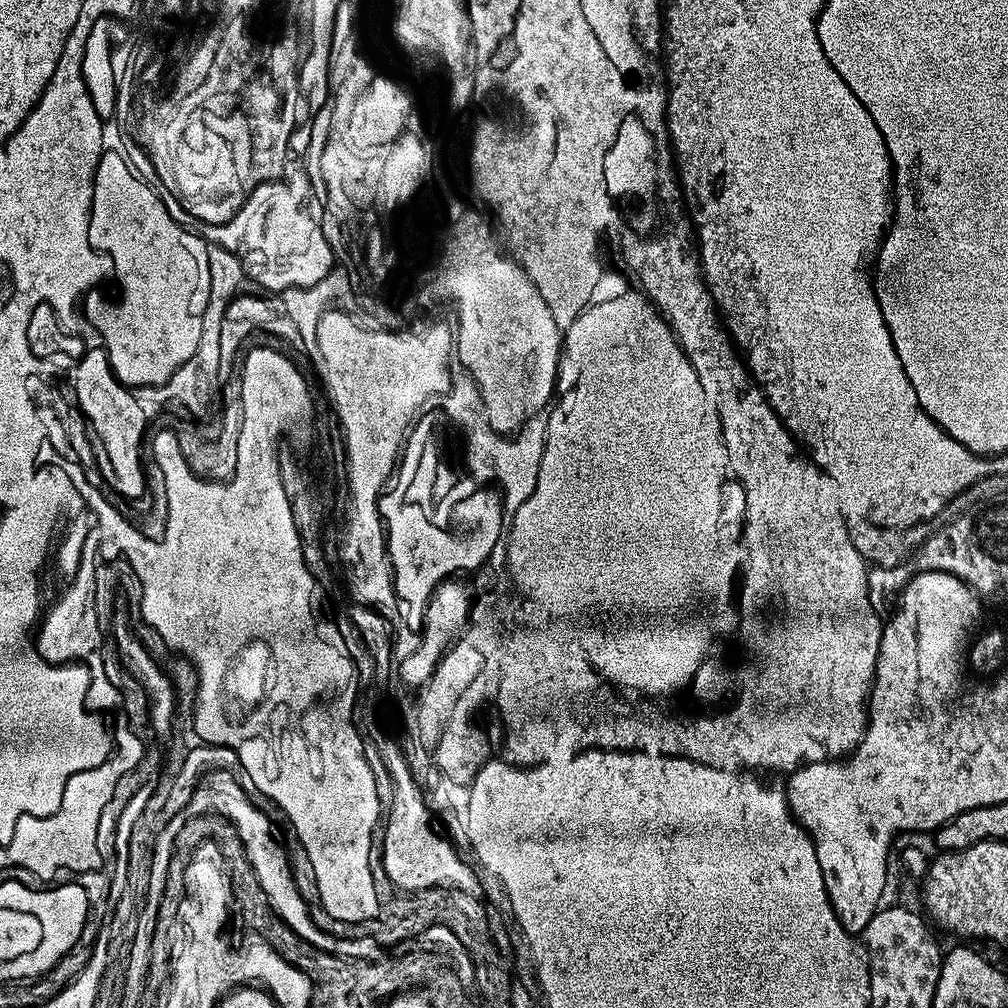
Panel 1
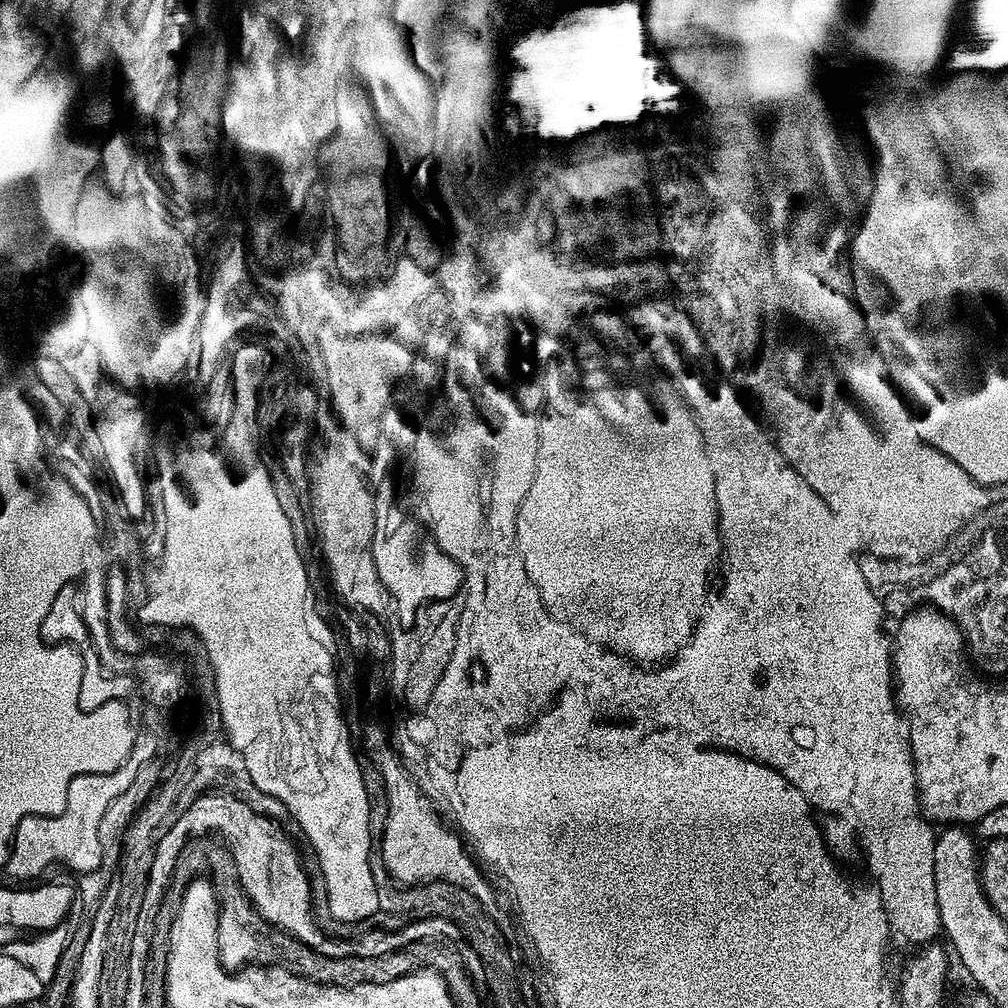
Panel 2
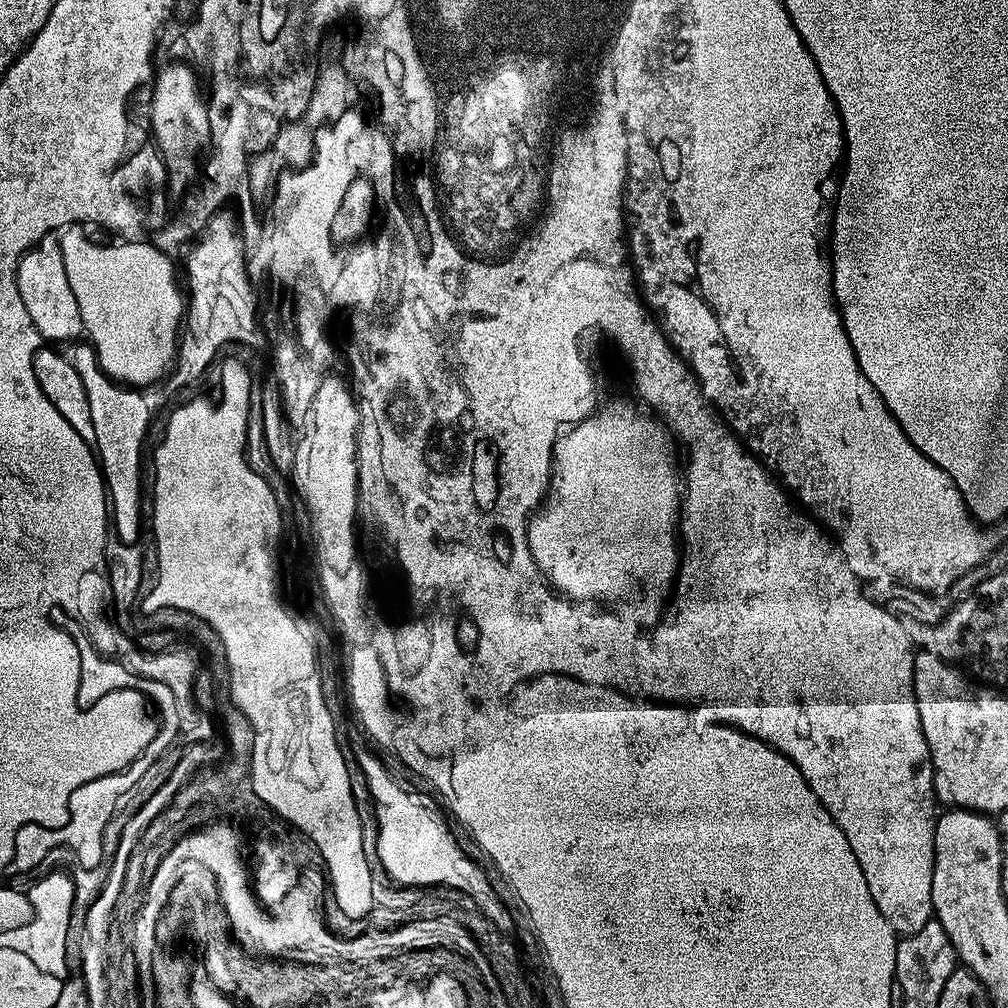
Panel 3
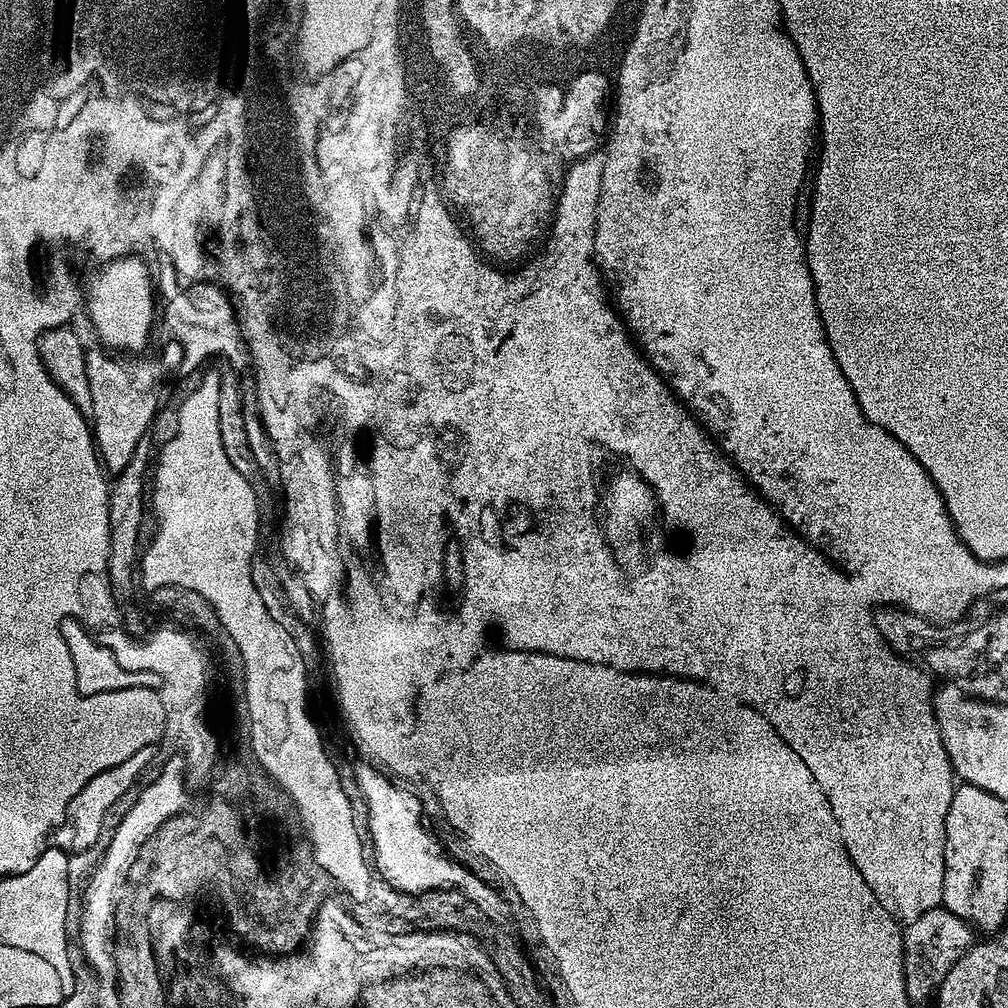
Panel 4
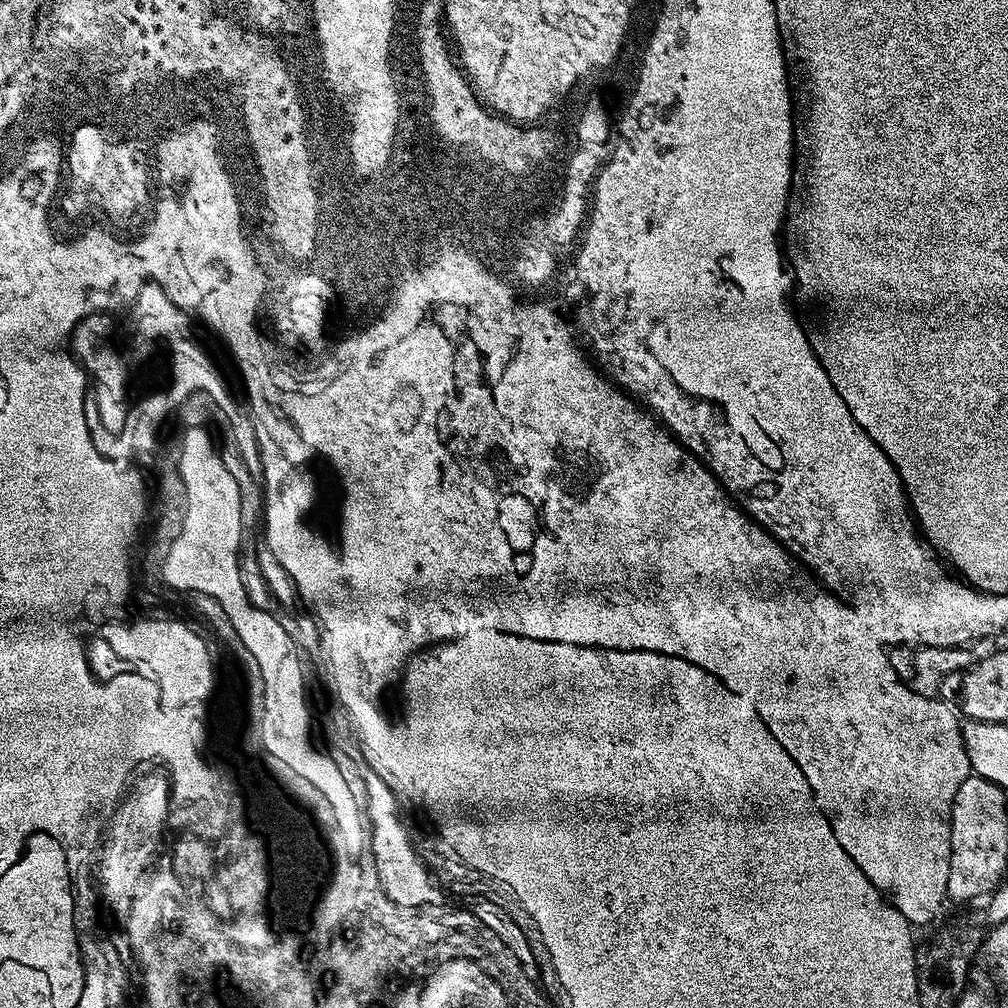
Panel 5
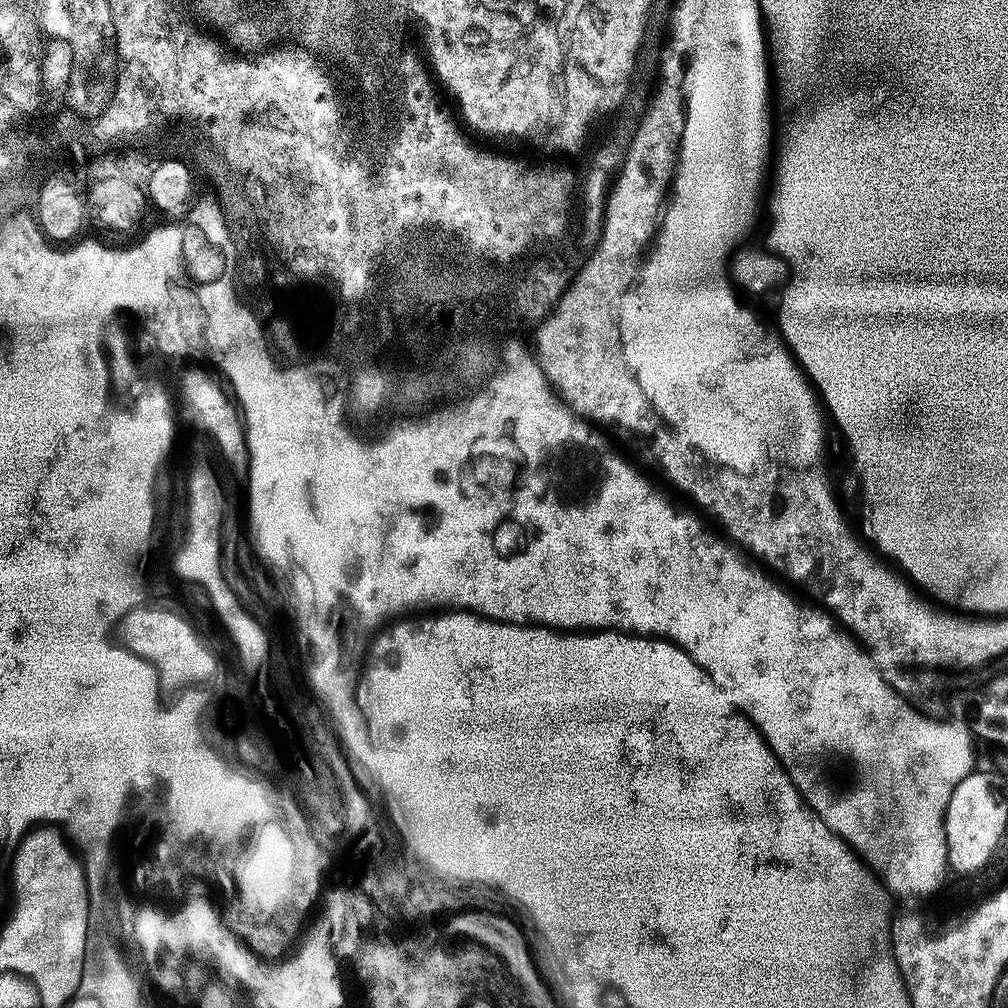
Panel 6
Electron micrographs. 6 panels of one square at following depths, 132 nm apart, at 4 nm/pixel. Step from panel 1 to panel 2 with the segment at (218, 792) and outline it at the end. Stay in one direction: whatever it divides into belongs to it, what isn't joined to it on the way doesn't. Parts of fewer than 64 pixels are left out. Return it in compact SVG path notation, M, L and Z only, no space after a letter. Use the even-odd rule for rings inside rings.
M200 795L194 802L196 808L190 805L192 812L186 810L173 828L166 830L158 850L161 860L172 860L172 852L178 852L176 844L180 844L180 836L196 838L199 832L221 832L225 840L223 843L236 864L240 887L264 919L272 924L278 920L292 924L292 932L300 932L298 938L304 936L304 932L312 932L312 928L304 924L304 920L313 914L312 895L308 889L309 875L305 865L300 865L300 856L295 846L276 829L279 827L272 820L260 816L250 805L244 804L239 795L210 795Z

